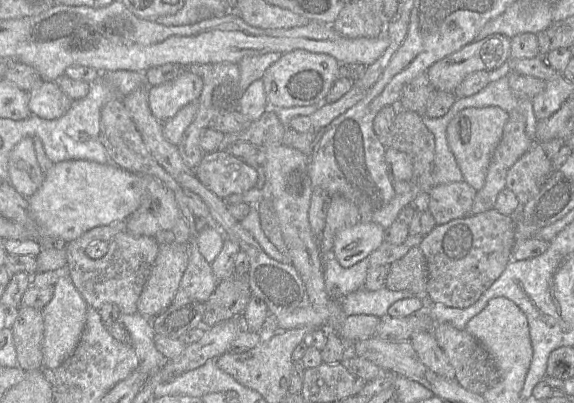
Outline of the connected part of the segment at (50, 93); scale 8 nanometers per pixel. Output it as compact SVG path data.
M44 81L29 92L29 109L32 114L45 119L63 116L71 107L70 99L57 82Z

